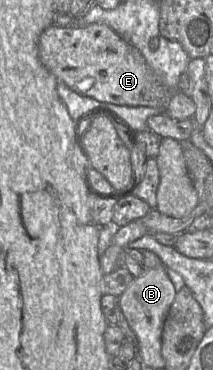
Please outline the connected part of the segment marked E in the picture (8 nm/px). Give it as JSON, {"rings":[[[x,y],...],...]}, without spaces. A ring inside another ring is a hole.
{"rings":[[[92,23],[67,27],[51,25],[40,35],[38,54],[41,63],[57,78],[58,82],[65,83],[71,90],[80,95],[116,105],[154,107],[161,109],[164,114],[177,120],[191,119],[196,112],[196,105],[189,96],[180,90],[168,91],[142,53],[106,24]]]}

